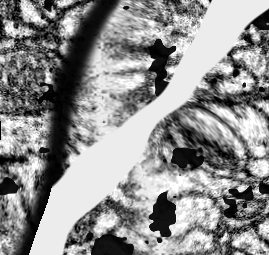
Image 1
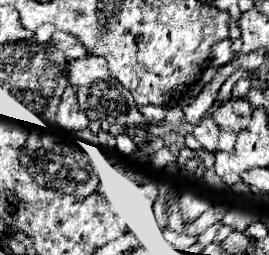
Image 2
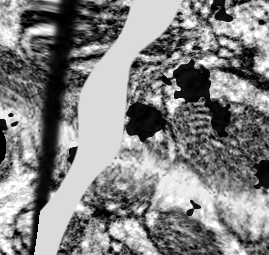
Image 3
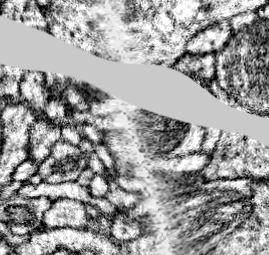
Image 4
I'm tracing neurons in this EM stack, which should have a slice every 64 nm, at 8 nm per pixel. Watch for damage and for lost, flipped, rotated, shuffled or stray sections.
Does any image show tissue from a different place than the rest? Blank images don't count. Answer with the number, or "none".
3

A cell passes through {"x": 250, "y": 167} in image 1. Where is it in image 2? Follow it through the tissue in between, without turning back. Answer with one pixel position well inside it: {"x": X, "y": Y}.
{"x": 267, "y": 180}

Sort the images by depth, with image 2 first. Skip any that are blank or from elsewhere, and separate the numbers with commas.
2, 4, 1

